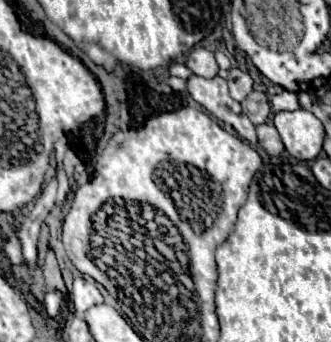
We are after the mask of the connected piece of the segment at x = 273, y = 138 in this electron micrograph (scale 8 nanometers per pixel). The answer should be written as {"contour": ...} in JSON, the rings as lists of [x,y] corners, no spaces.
{"contour":[[[262,123],[256,127],[258,131],[258,143],[266,149],[268,155],[280,155],[284,151],[284,143],[272,123]]]}

